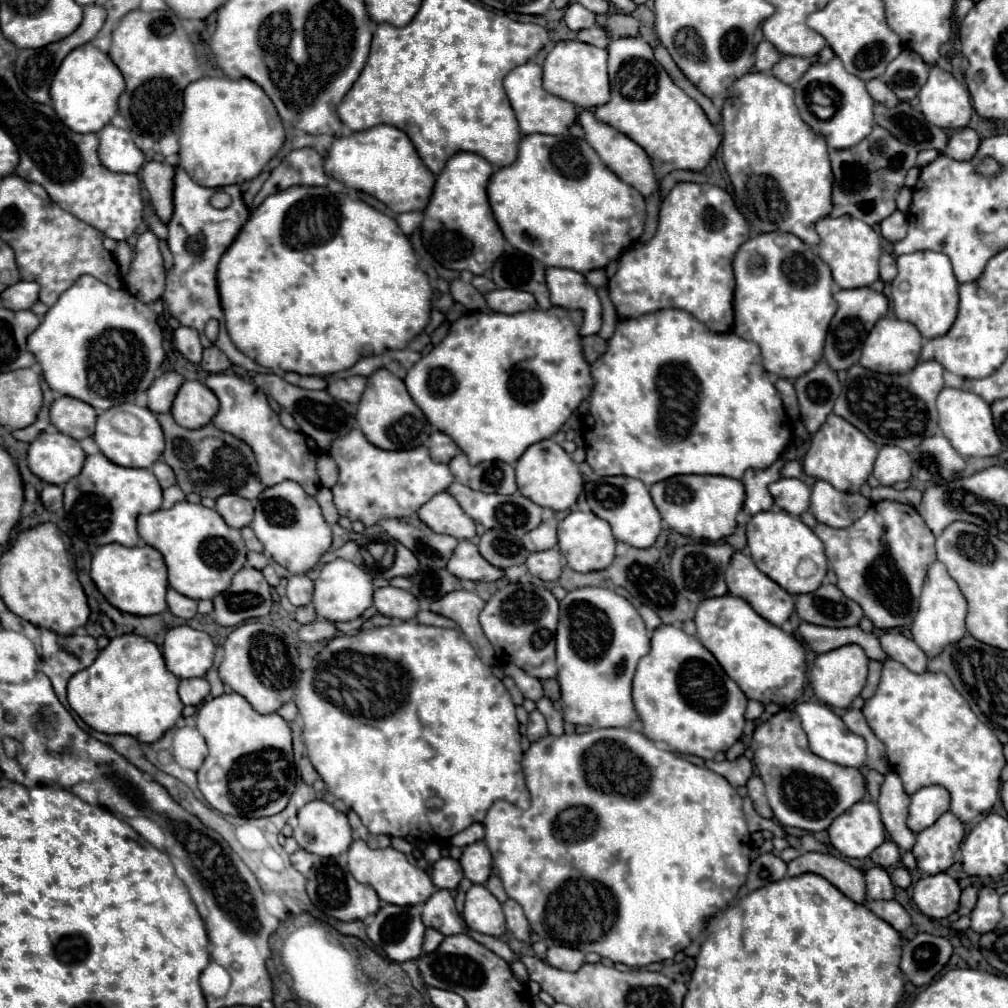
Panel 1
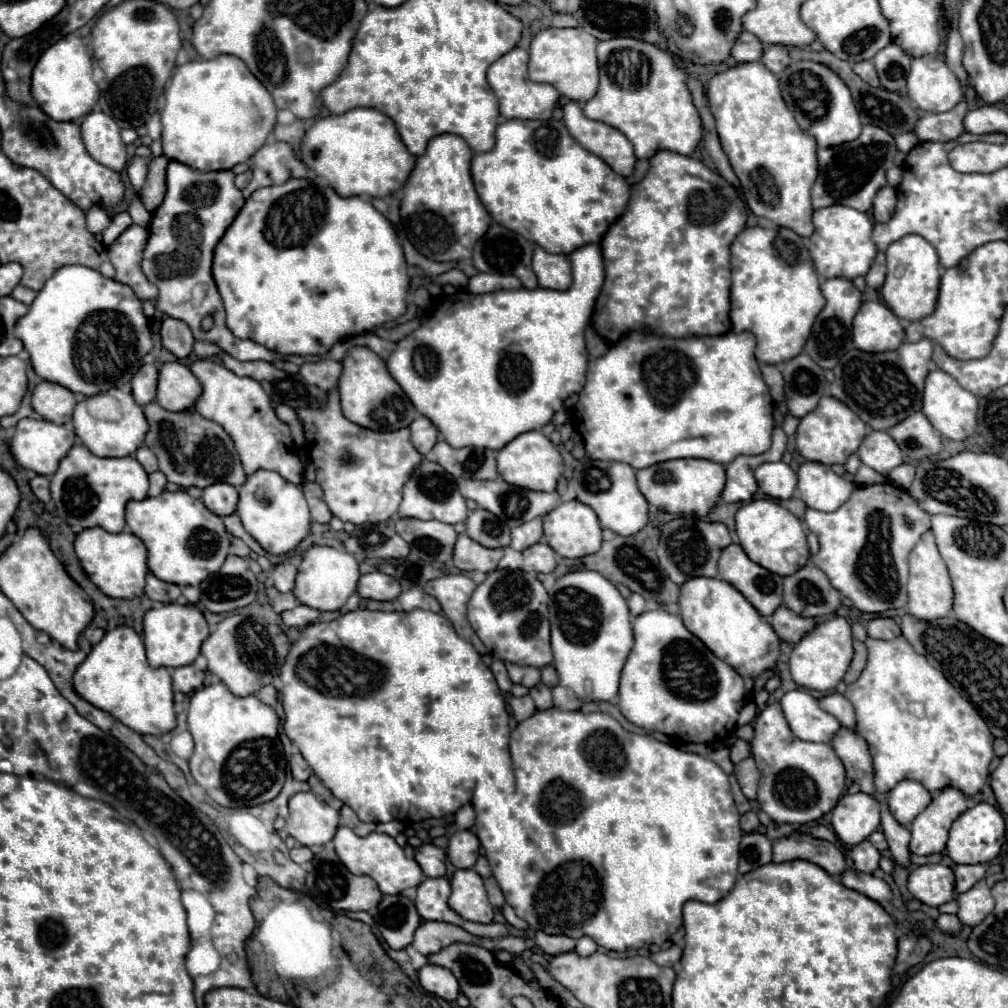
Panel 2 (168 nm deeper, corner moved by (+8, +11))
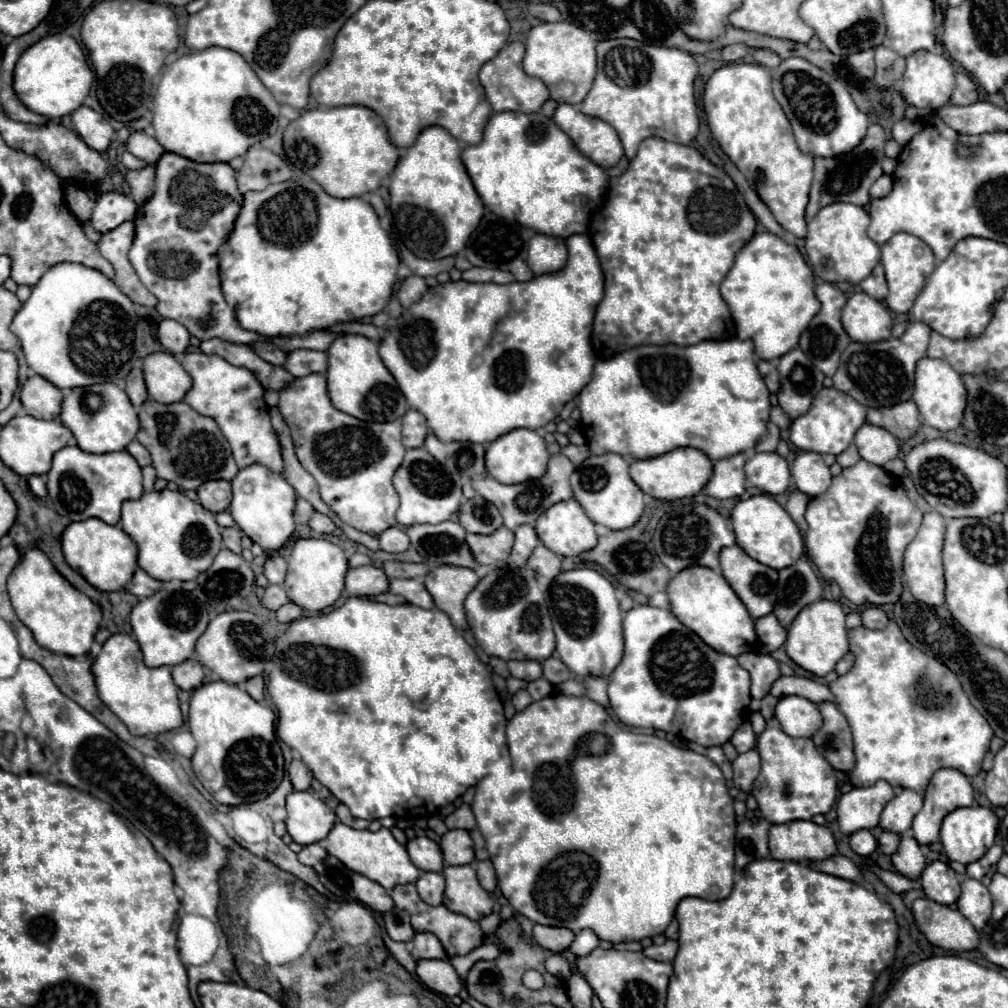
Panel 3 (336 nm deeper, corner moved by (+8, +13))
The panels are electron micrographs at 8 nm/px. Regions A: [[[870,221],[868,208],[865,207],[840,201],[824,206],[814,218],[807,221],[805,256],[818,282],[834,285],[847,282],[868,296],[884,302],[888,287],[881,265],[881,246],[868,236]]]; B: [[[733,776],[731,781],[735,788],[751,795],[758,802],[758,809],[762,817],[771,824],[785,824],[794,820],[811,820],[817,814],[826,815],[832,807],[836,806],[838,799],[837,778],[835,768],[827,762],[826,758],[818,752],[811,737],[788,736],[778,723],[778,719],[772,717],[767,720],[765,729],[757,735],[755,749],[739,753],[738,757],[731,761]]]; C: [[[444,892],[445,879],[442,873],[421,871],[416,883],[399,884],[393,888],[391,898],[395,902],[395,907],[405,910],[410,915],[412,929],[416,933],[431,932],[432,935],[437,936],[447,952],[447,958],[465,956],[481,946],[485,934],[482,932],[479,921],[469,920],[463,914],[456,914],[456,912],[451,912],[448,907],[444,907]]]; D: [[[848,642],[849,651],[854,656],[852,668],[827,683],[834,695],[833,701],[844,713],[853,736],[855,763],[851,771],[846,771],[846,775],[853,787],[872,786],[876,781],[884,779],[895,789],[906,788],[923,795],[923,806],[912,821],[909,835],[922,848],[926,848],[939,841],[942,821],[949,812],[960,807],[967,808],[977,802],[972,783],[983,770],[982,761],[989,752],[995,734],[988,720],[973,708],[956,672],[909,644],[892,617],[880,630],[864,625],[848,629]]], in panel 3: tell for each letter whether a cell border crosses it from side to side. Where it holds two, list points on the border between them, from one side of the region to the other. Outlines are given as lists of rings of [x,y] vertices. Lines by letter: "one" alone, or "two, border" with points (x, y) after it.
A: two, border (880, 263), (859, 282), (858, 287)
B: two, border (755, 748), (759, 754), (760, 768), (751, 785), (751, 792)
C: two, border (415, 883), (417, 894), (426, 903), (431, 905), (442, 904)
D: two, border (972, 780), (959, 769), (940, 767), (931, 776), (923, 794)

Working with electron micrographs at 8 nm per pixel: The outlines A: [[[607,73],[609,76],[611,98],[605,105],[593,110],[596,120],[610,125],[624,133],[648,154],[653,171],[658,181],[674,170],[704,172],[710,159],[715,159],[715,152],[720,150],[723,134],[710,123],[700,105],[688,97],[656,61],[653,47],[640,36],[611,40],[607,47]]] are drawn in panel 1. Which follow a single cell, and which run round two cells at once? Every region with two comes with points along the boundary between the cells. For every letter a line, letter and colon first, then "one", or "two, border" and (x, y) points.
A: one

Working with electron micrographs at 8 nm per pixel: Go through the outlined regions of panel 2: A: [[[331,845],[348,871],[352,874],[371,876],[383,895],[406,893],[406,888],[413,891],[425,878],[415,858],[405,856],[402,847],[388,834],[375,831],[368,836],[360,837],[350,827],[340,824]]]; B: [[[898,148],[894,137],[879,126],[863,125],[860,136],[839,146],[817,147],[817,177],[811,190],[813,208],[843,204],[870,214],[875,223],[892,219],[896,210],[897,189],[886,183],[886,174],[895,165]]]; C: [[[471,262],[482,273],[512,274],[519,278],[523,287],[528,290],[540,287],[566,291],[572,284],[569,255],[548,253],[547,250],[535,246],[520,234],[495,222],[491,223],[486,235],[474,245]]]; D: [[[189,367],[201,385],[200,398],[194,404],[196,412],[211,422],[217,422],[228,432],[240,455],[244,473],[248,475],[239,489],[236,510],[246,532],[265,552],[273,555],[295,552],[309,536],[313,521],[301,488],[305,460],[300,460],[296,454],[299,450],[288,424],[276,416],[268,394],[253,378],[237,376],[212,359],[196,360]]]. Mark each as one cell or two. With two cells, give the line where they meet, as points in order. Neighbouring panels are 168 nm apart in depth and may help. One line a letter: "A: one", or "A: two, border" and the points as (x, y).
A: one
B: two, border (886, 186), (873, 198), (871, 211)
C: two, border (536, 246), (533, 250), (530, 266), (539, 286)
D: two, border (248, 476), (257, 469), (268, 469), (275, 471), (285, 480), (300, 485)

